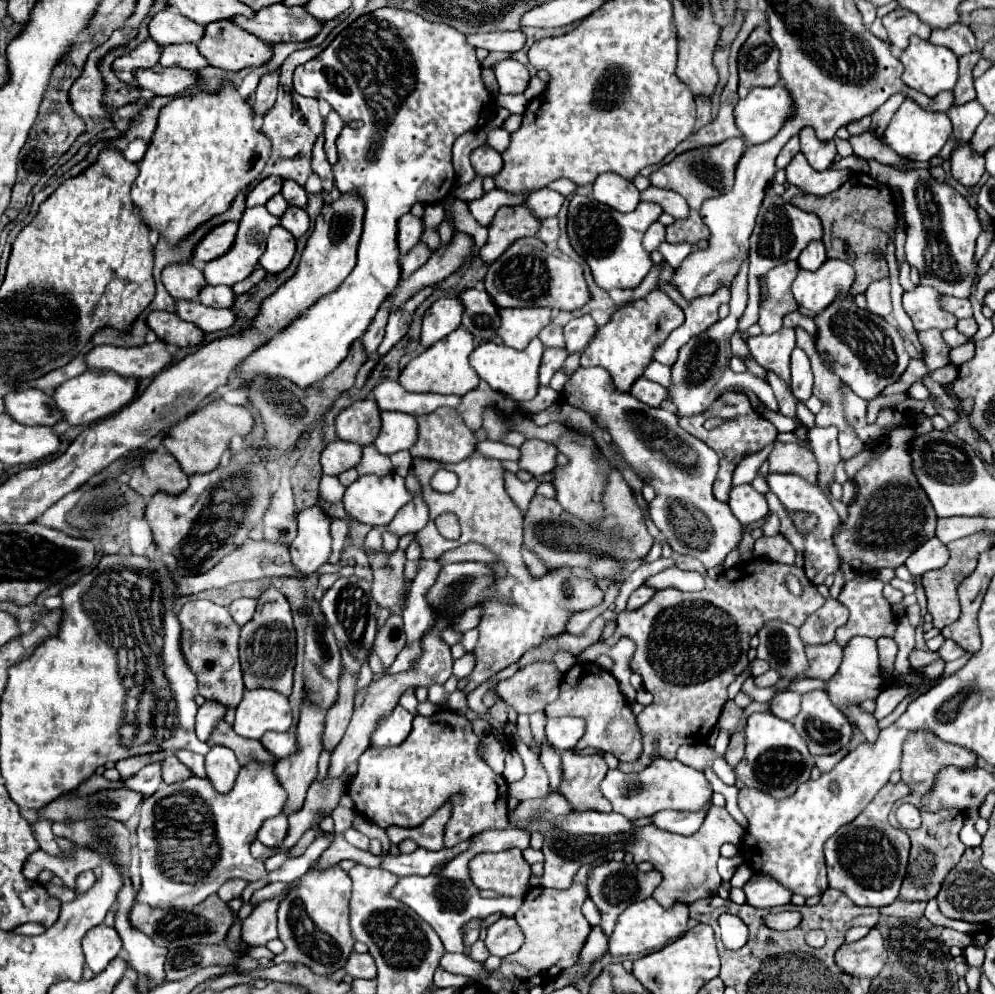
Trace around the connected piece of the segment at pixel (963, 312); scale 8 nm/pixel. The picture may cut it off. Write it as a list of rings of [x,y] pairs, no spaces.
[[[941,296],[939,300],[941,308],[947,312],[953,312],[957,318],[973,318],[971,302],[967,298],[953,298],[953,296]]]

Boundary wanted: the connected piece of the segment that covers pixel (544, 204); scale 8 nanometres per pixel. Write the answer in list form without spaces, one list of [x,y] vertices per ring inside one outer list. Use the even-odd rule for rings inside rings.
[[[541,188],[541,190],[533,192],[533,194],[529,194],[523,204],[525,204],[525,208],[527,208],[533,216],[537,216],[539,220],[543,220],[543,218],[555,216],[555,214],[559,212],[563,200],[565,200],[565,198],[563,198],[559,192],[553,192],[553,190],[549,190],[549,188]]]

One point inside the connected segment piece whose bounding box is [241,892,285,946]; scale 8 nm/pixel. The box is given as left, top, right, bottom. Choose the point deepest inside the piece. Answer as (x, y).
(260, 927)

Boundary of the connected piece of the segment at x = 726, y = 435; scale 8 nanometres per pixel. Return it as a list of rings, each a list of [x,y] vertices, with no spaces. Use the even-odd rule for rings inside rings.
[[[725,392],[719,400],[715,400],[715,404],[709,408],[709,412],[703,412],[701,416],[691,416],[691,418],[683,418],[683,430],[687,430],[691,436],[703,440],[709,448],[713,448],[717,452],[717,456],[721,458],[719,462],[719,472],[717,472],[717,480],[713,484],[713,494],[717,500],[727,502],[729,498],[729,490],[731,490],[731,474],[735,470],[735,466],[747,456],[747,454],[755,454],[761,448],[769,446],[775,442],[775,436],[779,434],[777,428],[765,420],[761,414],[757,414],[747,398],[747,394],[743,392]],[[709,418],[723,418],[725,424],[707,430],[705,428],[705,420]]]

